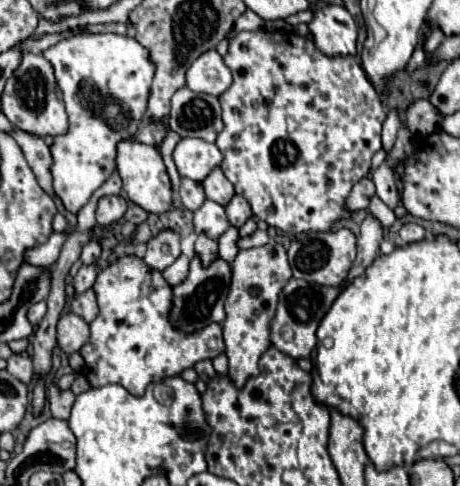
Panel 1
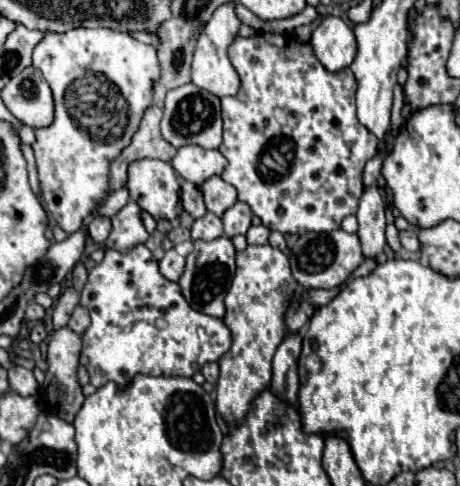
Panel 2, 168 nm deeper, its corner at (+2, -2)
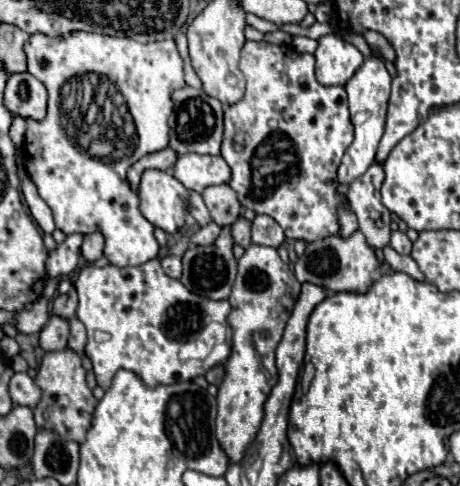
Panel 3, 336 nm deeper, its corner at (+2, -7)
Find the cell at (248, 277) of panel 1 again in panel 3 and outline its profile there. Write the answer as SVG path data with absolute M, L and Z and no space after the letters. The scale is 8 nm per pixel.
M250 245L246 253L238 259L238 275L228 297L232 306L228 323L234 331L232 355L224 365L226 375L218 387L216 417L216 437L230 461L242 459L246 447L252 443L254 435L260 429L264 401L278 381L278 373L274 367L274 351L292 315L292 307L300 297L300 289L302 287L296 281L294 273L280 259L274 247Z

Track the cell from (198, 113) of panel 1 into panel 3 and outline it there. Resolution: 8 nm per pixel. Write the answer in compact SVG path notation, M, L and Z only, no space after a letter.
M182 87L172 93L174 111L168 119L170 127L170 147L178 153L200 153L200 155L220 155L220 143L222 143L222 103L210 95L206 95L202 89L194 87Z

